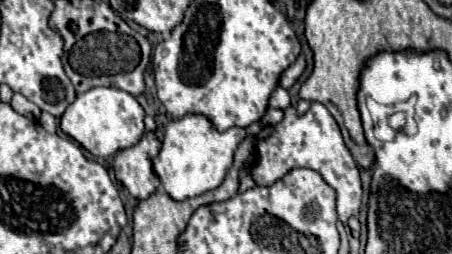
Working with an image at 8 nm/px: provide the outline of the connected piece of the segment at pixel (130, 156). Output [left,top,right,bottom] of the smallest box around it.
[114,130,160,198]

